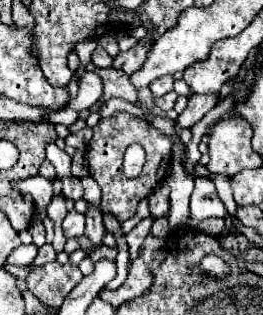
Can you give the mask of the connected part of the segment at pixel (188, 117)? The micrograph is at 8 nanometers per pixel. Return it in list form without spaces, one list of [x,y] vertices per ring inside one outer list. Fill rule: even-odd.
[[[189,95],[189,103],[187,109],[177,117],[177,123],[185,129],[191,129],[191,125],[195,125],[209,109],[213,109],[219,103],[219,95]]]

